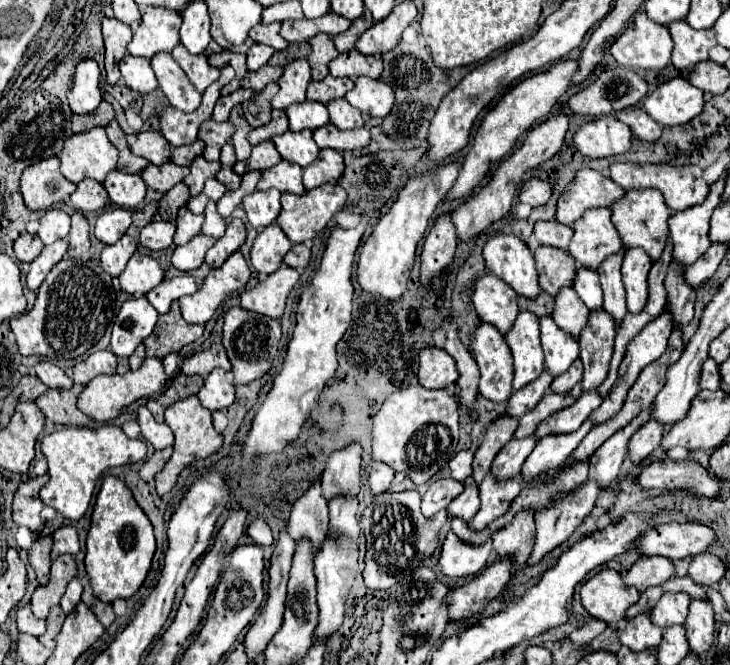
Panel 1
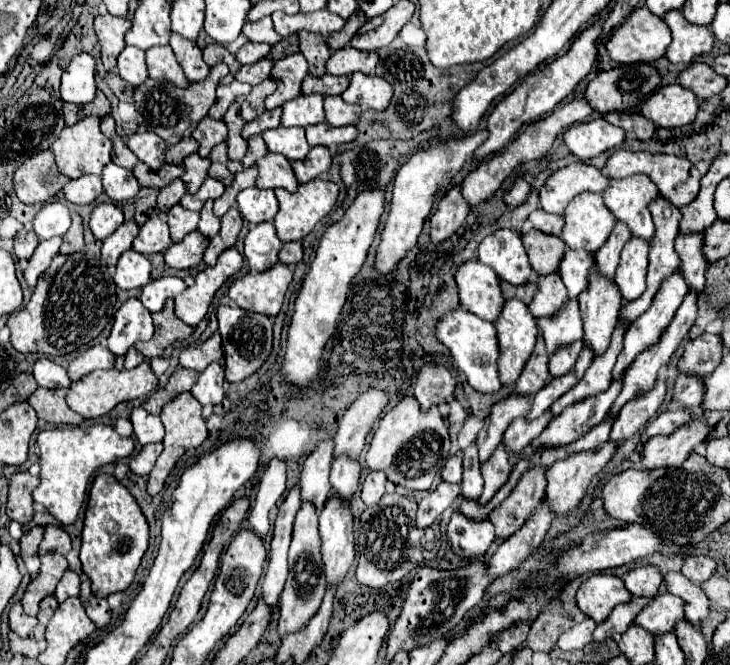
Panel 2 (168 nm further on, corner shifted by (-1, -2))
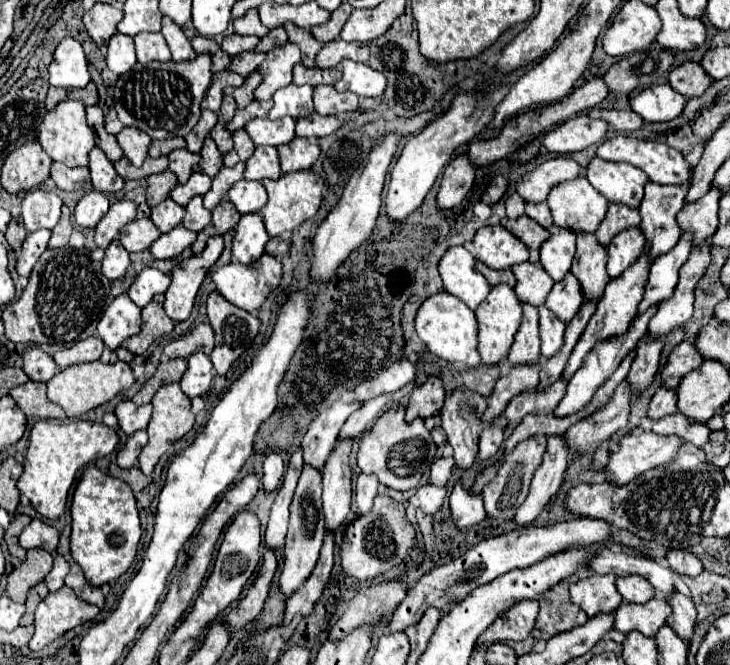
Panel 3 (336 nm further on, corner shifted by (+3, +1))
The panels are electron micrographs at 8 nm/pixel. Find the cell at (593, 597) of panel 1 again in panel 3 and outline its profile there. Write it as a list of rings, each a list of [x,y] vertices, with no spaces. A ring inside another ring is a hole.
[[[591,575],[569,587],[571,599],[589,617],[597,613],[611,613],[621,605],[621,593],[615,587],[615,575]]]

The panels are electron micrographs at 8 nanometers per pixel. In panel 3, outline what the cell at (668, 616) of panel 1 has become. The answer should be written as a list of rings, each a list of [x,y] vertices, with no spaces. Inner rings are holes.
[[[653,597],[643,605],[621,603],[615,611],[615,629],[619,629],[625,635],[637,629],[647,637],[655,637],[657,631],[665,625],[669,615],[671,607],[663,597]]]

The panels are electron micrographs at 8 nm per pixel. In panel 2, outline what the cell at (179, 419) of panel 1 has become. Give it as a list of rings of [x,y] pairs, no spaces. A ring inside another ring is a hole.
[[[181,392],[177,394],[171,402],[167,402],[161,410],[161,422],[165,426],[165,438],[163,438],[163,452],[159,454],[153,470],[149,472],[149,478],[147,478],[147,492],[151,496],[155,496],[161,488],[163,488],[163,482],[165,478],[169,476],[171,468],[175,466],[175,462],[185,454],[185,450],[189,448],[197,448],[207,436],[207,426],[205,426],[205,420],[201,418],[201,404],[189,394],[189,392]]]

